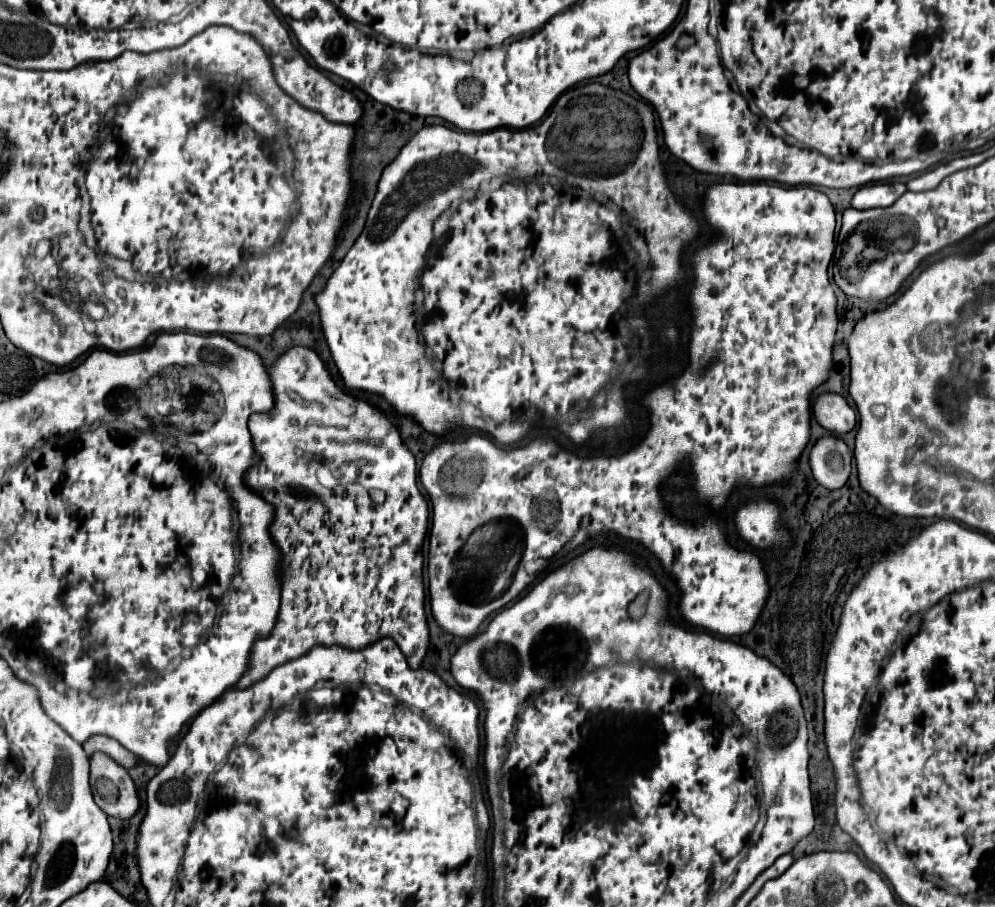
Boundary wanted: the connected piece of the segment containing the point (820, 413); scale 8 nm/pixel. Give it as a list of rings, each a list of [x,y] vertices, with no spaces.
[[[824,392],[816,396],[812,412],[816,422],[832,434],[846,434],[856,424],[856,412],[836,392]]]

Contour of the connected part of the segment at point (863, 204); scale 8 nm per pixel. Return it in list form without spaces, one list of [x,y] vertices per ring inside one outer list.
[[[902,182],[868,184],[868,186],[862,186],[862,188],[854,194],[854,198],[852,198],[852,208],[868,210],[868,208],[892,206],[904,192],[906,192],[906,186],[904,186]]]

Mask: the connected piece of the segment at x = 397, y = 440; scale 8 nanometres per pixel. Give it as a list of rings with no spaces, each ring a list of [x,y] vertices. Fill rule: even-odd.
[[[294,346],[290,348],[284,356],[278,358],[278,362],[274,366],[268,368],[268,374],[272,378],[272,386],[274,386],[274,398],[276,398],[276,406],[272,412],[268,414],[254,414],[248,422],[248,428],[252,432],[252,440],[254,440],[254,448],[256,452],[260,452],[262,460],[260,460],[260,474],[258,474],[258,466],[250,468],[244,476],[246,484],[254,490],[258,490],[260,486],[260,494],[276,506],[276,516],[272,522],[272,538],[276,540],[276,544],[280,546],[280,550],[284,552],[284,562],[282,562],[282,576],[284,576],[284,586],[282,586],[282,604],[280,604],[280,614],[278,614],[278,622],[272,630],[272,634],[268,636],[268,640],[260,640],[256,642],[254,650],[252,650],[252,664],[250,670],[240,678],[240,682],[236,684],[238,688],[246,688],[252,682],[264,678],[274,666],[284,664],[286,660],[298,658],[304,652],[308,652],[314,644],[342,644],[348,648],[364,648],[366,644],[390,636],[396,640],[396,644],[400,646],[400,650],[406,654],[408,664],[412,664],[412,668],[418,668],[424,660],[424,654],[428,650],[428,624],[426,624],[426,612],[424,612],[424,582],[422,582],[422,544],[424,544],[424,536],[426,536],[426,528],[428,528],[428,502],[426,498],[420,494],[418,484],[416,484],[416,462],[412,452],[402,444],[402,438],[398,434],[398,430],[392,424],[346,424],[352,422],[352,418],[356,422],[368,422],[374,414],[374,406],[358,400],[350,394],[346,394],[344,390],[340,390],[336,386],[336,382],[332,380],[332,376],[326,370],[326,364],[318,358],[318,354],[310,348],[302,348],[302,346]],[[326,464],[330,468],[334,468],[336,476],[342,480],[336,488],[324,488],[318,478],[316,478],[316,470]],[[372,490],[384,490],[386,500],[382,504],[374,502],[370,492]]]

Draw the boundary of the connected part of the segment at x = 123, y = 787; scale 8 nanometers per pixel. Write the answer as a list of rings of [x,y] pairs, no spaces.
[[[106,754],[90,756],[90,786],[96,804],[108,816],[126,820],[140,806],[130,774]]]

